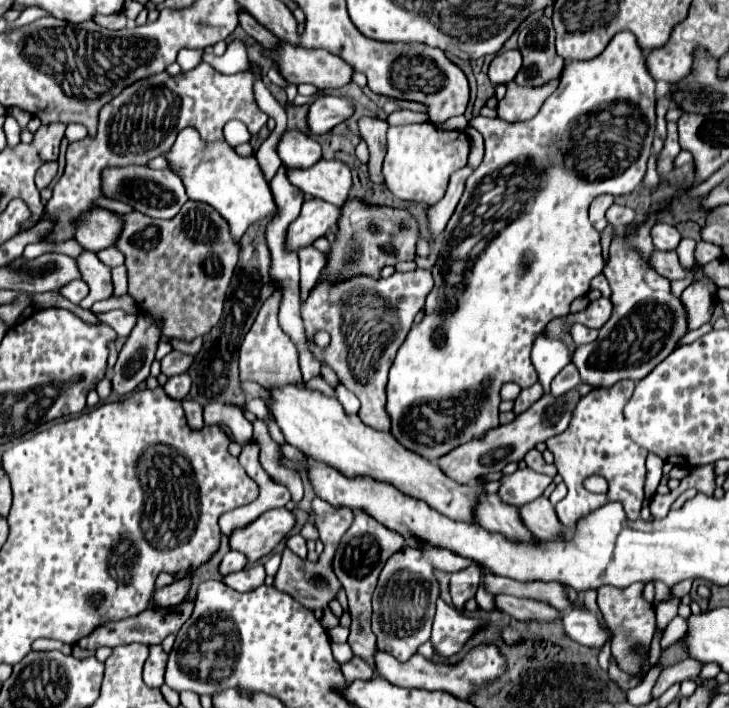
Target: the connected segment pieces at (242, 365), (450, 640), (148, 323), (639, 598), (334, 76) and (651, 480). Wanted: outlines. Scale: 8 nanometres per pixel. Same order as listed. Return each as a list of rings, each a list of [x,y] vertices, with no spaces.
[[[271,294],[267,302],[263,302],[251,330],[247,332],[241,352],[239,352],[239,372],[241,380],[253,380],[261,386],[267,384],[295,384],[301,380],[299,374],[299,352],[291,344],[291,338],[279,328],[279,296]]]
[[[443,598],[437,600],[437,612],[435,612],[435,622],[433,622],[433,634],[431,634],[431,644],[435,652],[441,656],[449,658],[461,650],[465,640],[477,632],[483,626],[483,622],[467,618],[457,614],[453,606],[449,606]]]
[[[139,312],[137,324],[121,348],[117,364],[113,368],[115,374],[111,382],[115,394],[133,392],[149,378],[159,338],[159,324],[155,324],[151,316],[143,316],[143,312]]]
[[[629,586],[629,588],[599,588],[597,590],[597,604],[599,610],[603,614],[603,620],[607,622],[607,626],[613,630],[613,640],[611,640],[611,654],[613,658],[617,658],[617,662],[621,664],[623,670],[627,672],[637,672],[639,670],[639,656],[635,656],[629,648],[635,644],[643,644],[649,646],[653,632],[655,632],[655,608],[651,602],[647,602],[643,598],[643,586]]]
[[[279,44],[279,50],[267,52],[291,84],[313,84],[315,88],[343,88],[351,82],[355,70],[327,50],[307,50],[303,46]]]
[[[649,453],[646,458],[647,478],[645,481],[645,497],[651,499],[662,479],[664,462],[655,454]]]

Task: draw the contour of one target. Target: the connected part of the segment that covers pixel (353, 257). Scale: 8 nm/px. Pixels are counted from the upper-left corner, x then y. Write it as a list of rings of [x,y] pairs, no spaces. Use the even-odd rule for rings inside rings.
[[[357,200],[347,202],[343,206],[343,216],[339,222],[339,232],[337,240],[333,242],[333,250],[329,254],[329,264],[321,272],[319,280],[323,276],[329,278],[345,278],[345,276],[357,276],[357,274],[369,274],[373,278],[379,278],[379,270],[387,264],[397,264],[401,260],[413,260],[415,256],[415,240],[417,240],[417,222],[407,210],[397,210],[397,208],[385,208],[385,206],[365,206]]]

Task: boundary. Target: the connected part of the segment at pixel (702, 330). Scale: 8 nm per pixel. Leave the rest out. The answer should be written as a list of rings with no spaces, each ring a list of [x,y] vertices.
[[[710,323],[704,324],[700,328],[688,332],[681,340],[679,340],[677,346],[681,346],[683,344],[690,344],[691,342],[697,340],[699,337],[705,335],[709,331],[712,330],[712,325]]]

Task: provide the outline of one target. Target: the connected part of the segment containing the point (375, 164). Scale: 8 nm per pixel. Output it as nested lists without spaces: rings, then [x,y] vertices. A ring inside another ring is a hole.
[[[363,116],[359,120],[359,132],[361,138],[367,142],[371,158],[369,158],[369,174],[371,180],[381,184],[383,182],[383,174],[381,174],[381,160],[385,158],[385,134],[387,134],[389,122],[381,120],[381,118],[371,118],[371,116]]]

